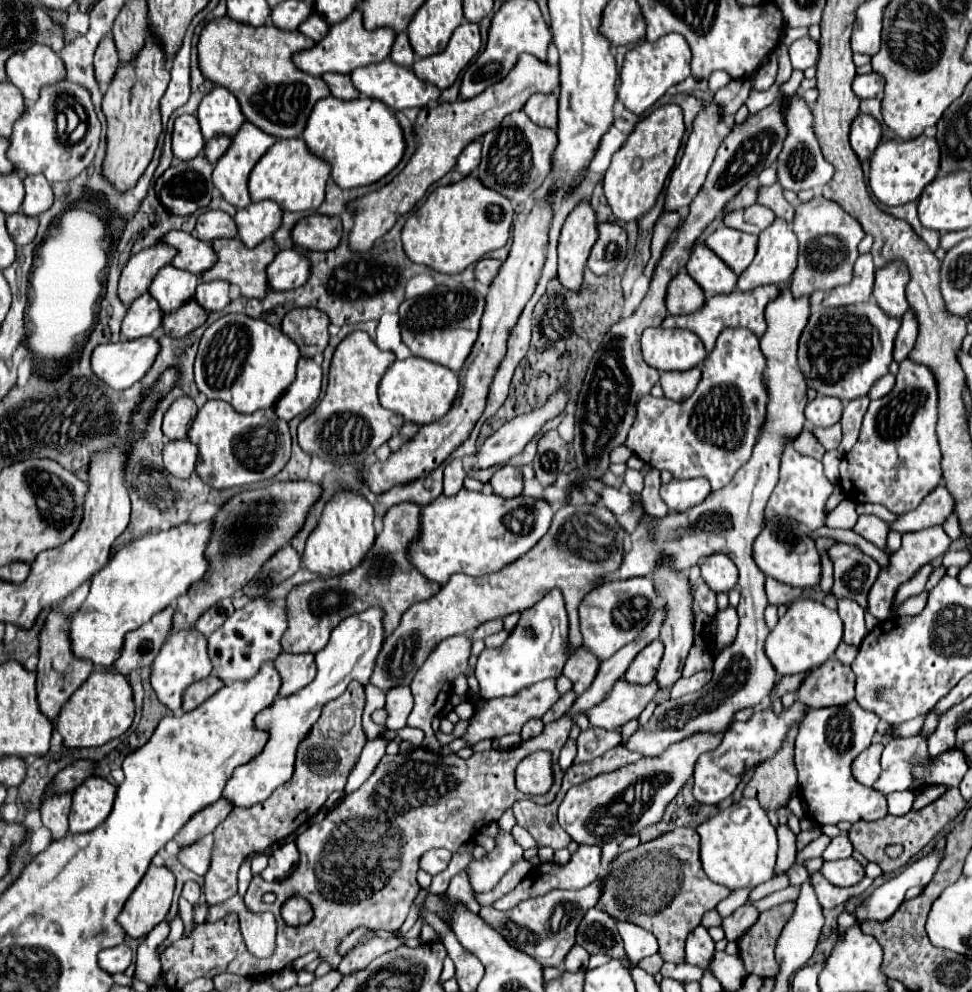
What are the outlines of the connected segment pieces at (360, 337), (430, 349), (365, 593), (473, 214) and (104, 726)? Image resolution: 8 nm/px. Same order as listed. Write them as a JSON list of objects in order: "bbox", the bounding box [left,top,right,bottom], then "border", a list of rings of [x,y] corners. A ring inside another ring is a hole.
[{"bbox":[299,331,403,465],"border":[[[365,331],[349,333],[335,349],[331,369],[329,369],[329,385],[323,401],[319,401],[319,405],[299,423],[299,447],[305,453],[317,455],[323,461],[329,461],[333,465],[363,465],[369,457],[373,457],[375,449],[387,443],[391,435],[403,425],[403,419],[397,413],[381,407],[377,399],[379,381],[393,361],[395,355],[389,351],[381,351]]]},{"bbox":[399,285,485,371],"border":[[[439,285],[423,297],[407,299],[399,307],[401,337],[415,357],[429,359],[459,371],[471,353],[479,335],[479,323],[485,309],[485,297],[463,285]]]},{"bbox":[281,503,439,653],"border":[[[415,503],[393,505],[383,517],[383,531],[375,539],[375,545],[367,553],[365,561],[343,575],[341,579],[315,579],[301,583],[287,595],[287,631],[283,635],[281,647],[287,653],[317,653],[321,651],[331,631],[347,617],[365,611],[367,607],[379,605],[385,611],[385,635],[399,625],[401,615],[419,601],[431,599],[439,585],[423,577],[405,557],[407,545],[419,535],[421,511]]]},{"bbox":[401,175,515,273],"border":[[[467,175],[459,183],[451,183],[447,187],[437,187],[419,207],[419,211],[407,219],[403,233],[401,233],[401,241],[403,241],[405,253],[411,261],[423,263],[439,273],[461,273],[471,263],[477,263],[487,253],[501,249],[507,243],[513,215],[515,215],[515,209],[507,197],[495,193],[493,189],[487,189],[479,181],[479,177]]]},{"bbox":[57,669,135,747],"border":[[[107,669],[101,673],[91,673],[91,677],[79,687],[67,705],[61,709],[57,719],[57,729],[63,735],[65,747],[99,747],[107,741],[123,735],[135,717],[135,701],[133,689],[125,675]]]}]

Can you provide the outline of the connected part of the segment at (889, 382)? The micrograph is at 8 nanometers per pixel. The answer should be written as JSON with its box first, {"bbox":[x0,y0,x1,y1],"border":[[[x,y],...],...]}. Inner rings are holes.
{"bbox":[867,373,895,399],"border":[[[889,373],[889,375],[883,375],[873,387],[871,387],[871,393],[867,393],[867,397],[871,399],[881,399],[883,395],[887,395],[895,385],[895,377]]]}

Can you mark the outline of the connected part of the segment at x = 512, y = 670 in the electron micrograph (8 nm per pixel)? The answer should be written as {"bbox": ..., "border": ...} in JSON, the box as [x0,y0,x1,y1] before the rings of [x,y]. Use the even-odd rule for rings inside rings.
{"bbox":[475,589,569,699],"border":[[[553,589],[551,593],[547,593],[547,597],[543,597],[531,609],[525,609],[521,613],[521,619],[517,621],[509,639],[501,647],[487,649],[489,651],[487,655],[477,657],[475,677],[479,677],[481,697],[493,699],[503,695],[515,695],[537,681],[561,675],[561,669],[567,661],[565,655],[567,635],[569,635],[569,621],[567,621],[565,601],[559,589]]]}

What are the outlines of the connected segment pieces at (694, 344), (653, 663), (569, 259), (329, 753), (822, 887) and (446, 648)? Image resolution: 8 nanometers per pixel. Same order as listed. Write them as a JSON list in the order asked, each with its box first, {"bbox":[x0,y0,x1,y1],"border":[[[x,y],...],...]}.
[{"bbox":[641,329,707,371],"border":[[[647,329],[641,345],[645,363],[657,371],[687,371],[707,357],[703,341],[687,329]]]},{"bbox":[625,639,663,685],"border":[[[657,639],[651,645],[647,645],[647,649],[643,649],[643,653],[639,653],[639,657],[635,657],[635,661],[631,663],[631,667],[625,673],[625,679],[635,685],[651,683],[661,657],[663,657],[663,643]]]},{"bbox":[559,203,597,291],"border":[[[581,203],[567,217],[559,237],[559,281],[569,291],[581,291],[583,269],[591,247],[597,241],[595,211],[589,203]]]},{"bbox":[203,681,367,905],"border":[[[359,681],[349,683],[347,691],[327,703],[319,721],[311,727],[311,733],[299,743],[295,773],[287,785],[281,785],[271,793],[271,797],[251,809],[235,807],[227,819],[213,831],[215,847],[211,857],[209,873],[203,881],[203,893],[209,905],[217,905],[237,895],[237,871],[249,853],[265,849],[279,843],[293,831],[297,831],[305,821],[309,821],[327,801],[333,791],[343,791],[351,769],[355,767],[367,737],[361,727],[361,715],[365,707],[365,689]]]},{"bbox":[809,873,873,909],"border":[[[811,873],[809,875],[809,883],[815,889],[817,901],[821,903],[823,909],[833,909],[833,907],[843,905],[851,897],[861,895],[872,882],[873,879],[865,876],[857,885],[849,887],[849,889],[841,889],[841,887],[833,887],[831,883],[827,883],[819,873]]]},{"bbox":[407,635,471,753],"border":[[[455,635],[455,637],[447,637],[443,639],[433,651],[431,655],[427,657],[427,661],[423,663],[423,667],[417,671],[413,683],[411,683],[411,691],[413,691],[413,697],[415,697],[415,707],[409,715],[409,721],[407,725],[409,727],[419,727],[425,731],[425,739],[422,743],[422,747],[427,750],[437,753],[441,749],[441,745],[437,743],[435,735],[433,735],[433,729],[431,729],[431,721],[433,717],[437,717],[441,713],[441,709],[447,705],[449,701],[449,683],[453,677],[459,677],[461,673],[467,671],[467,661],[469,661],[469,655],[471,655],[471,639],[467,635]]]}]

